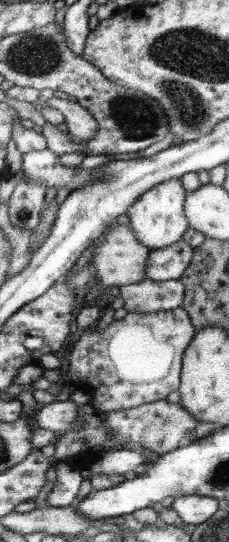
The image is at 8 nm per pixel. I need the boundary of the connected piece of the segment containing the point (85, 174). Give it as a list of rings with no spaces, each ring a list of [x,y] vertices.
[[[48,149],[23,153],[20,171],[28,179],[42,179],[48,188],[59,190],[67,187],[71,192],[96,179],[98,171],[95,168],[78,170],[76,167],[67,167],[59,156]]]

